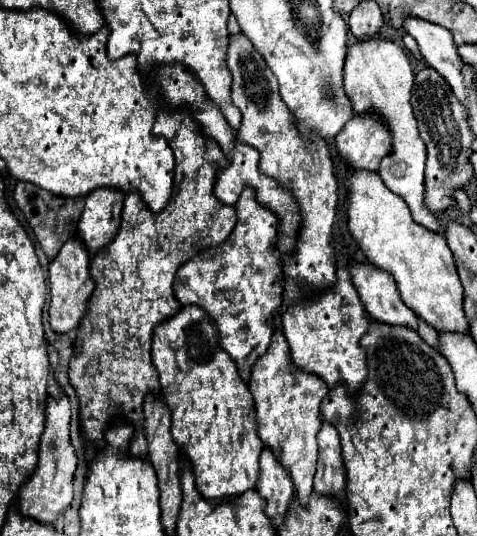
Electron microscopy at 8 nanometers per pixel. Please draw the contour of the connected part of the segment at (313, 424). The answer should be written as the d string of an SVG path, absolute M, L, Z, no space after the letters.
M278 332L272 336L266 354L254 364L248 388L254 396L258 436L262 438L264 446L272 450L274 456L278 456L276 460L282 462L282 466L288 470L294 482L296 496L300 504L306 506L312 494L312 484L314 484L312 480L314 480L316 460L318 460L316 434L322 426L320 402L328 394L328 386L324 384L322 378L296 370L296 366L290 364L288 342L284 340L284 334Z

